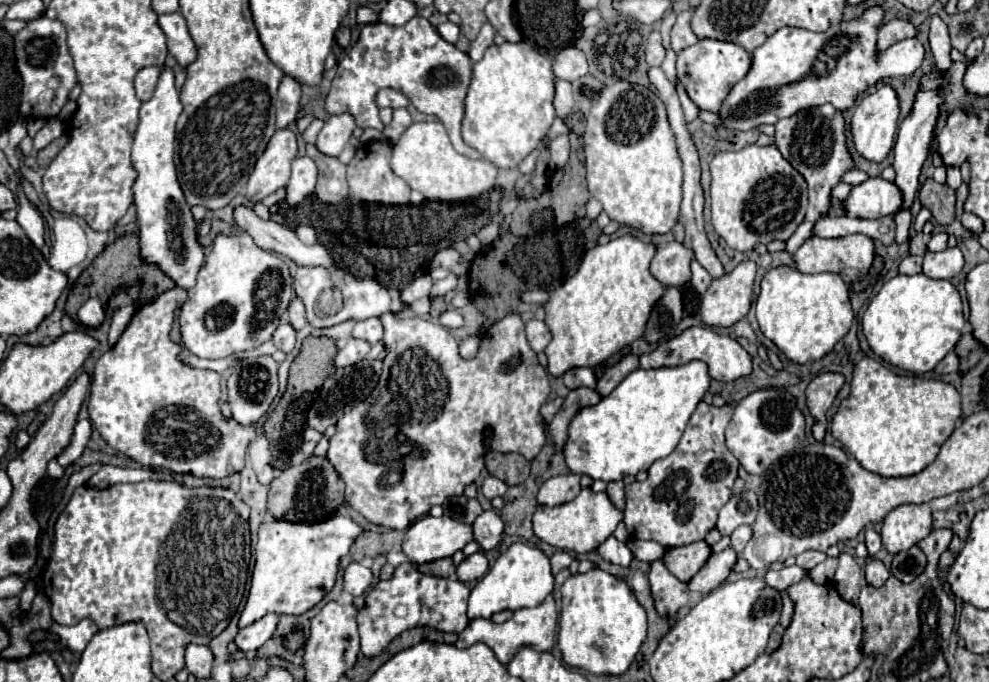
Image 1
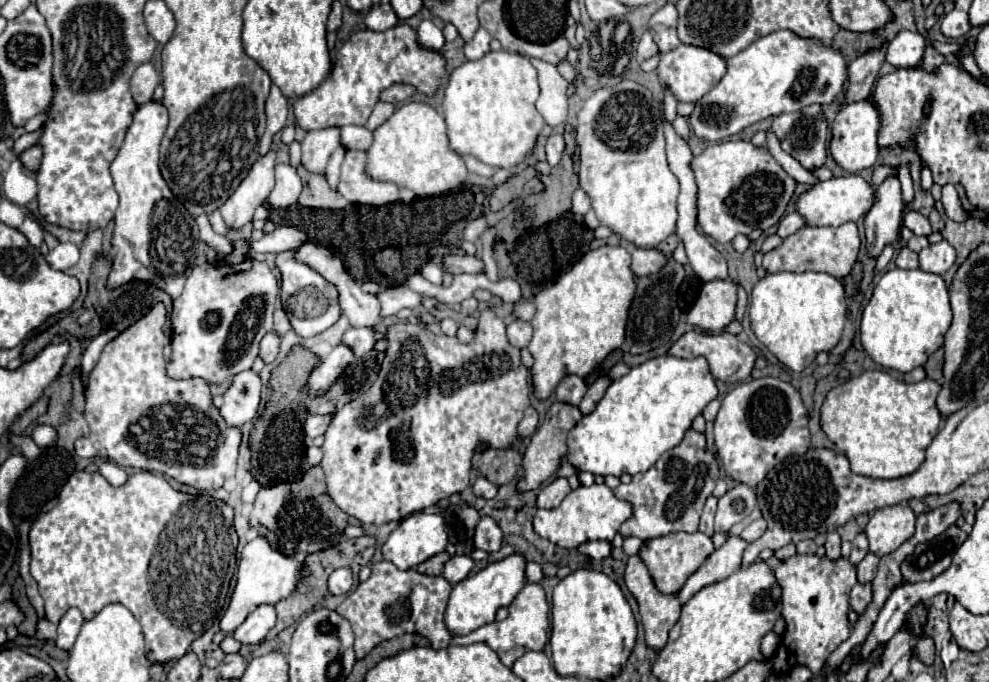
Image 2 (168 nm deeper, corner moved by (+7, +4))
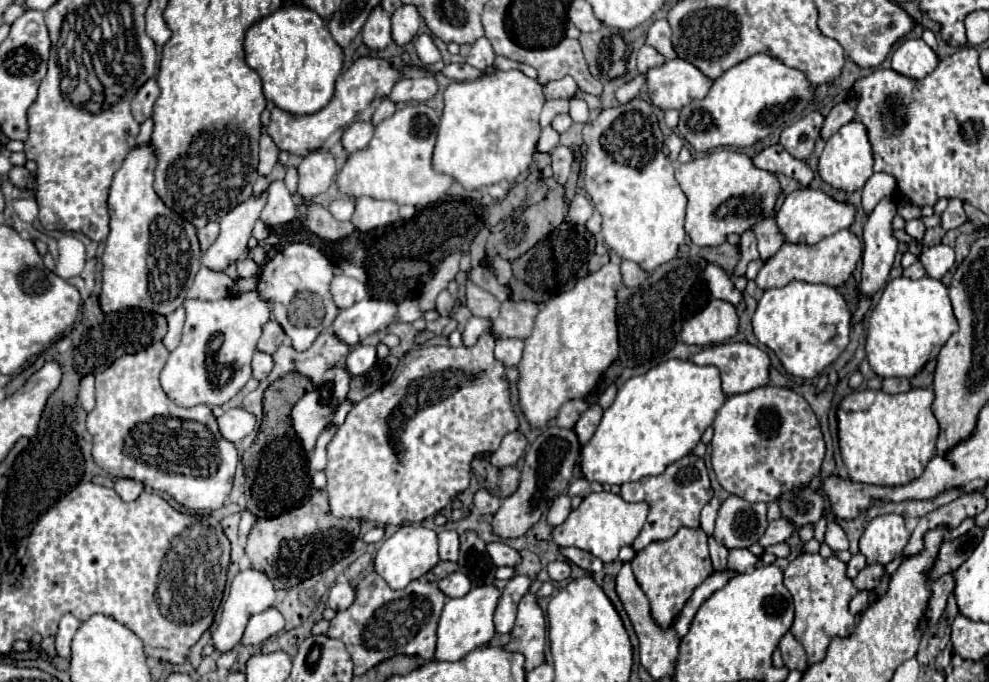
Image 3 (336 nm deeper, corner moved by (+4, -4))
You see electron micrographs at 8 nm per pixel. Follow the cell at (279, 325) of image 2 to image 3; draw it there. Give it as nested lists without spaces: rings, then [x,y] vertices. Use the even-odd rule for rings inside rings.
[[[269,320],[265,326],[263,326],[263,336],[261,340],[257,342],[257,350],[261,352],[267,352],[267,354],[273,354],[285,340],[285,332],[283,328],[277,324],[277,320]]]

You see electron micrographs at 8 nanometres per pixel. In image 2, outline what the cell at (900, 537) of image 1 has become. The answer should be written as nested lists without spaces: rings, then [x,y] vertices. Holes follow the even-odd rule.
[[[906,502],[876,510],[864,530],[870,542],[870,552],[874,552],[876,556],[894,552],[914,534],[914,522],[916,516]]]

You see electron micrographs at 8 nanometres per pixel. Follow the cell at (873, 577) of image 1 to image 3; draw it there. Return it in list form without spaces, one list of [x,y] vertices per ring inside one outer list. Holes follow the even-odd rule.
[[[869,564],[869,566],[865,566],[865,568],[857,574],[857,578],[853,580],[853,584],[855,584],[857,590],[873,592],[873,590],[877,588],[879,580],[881,580],[881,574],[883,574],[883,566],[881,566],[881,564]]]

